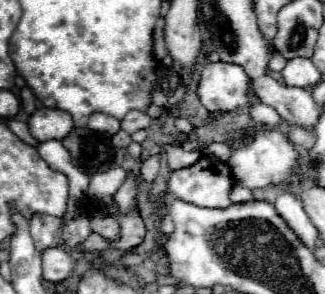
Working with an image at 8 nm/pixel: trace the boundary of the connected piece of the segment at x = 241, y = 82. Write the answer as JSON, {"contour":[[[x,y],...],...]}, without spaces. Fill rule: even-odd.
{"contour":[[[216,61],[202,69],[198,97],[210,113],[228,113],[250,105],[250,85],[252,81],[240,65]]]}

